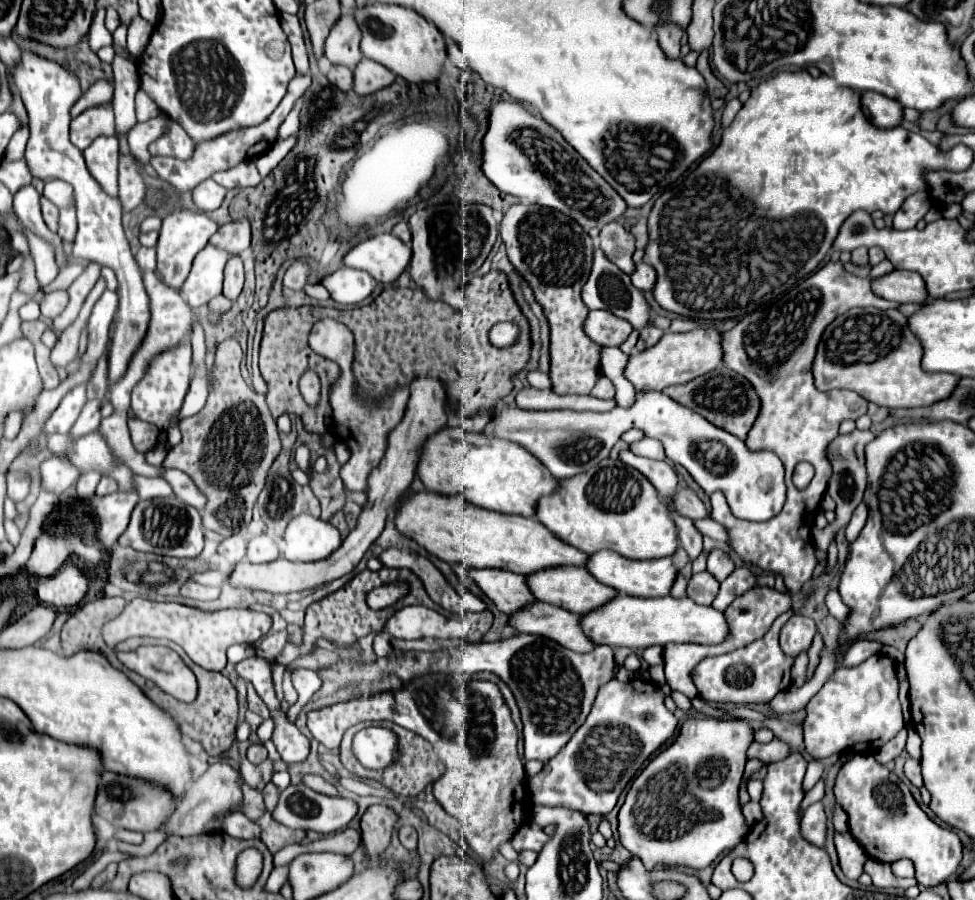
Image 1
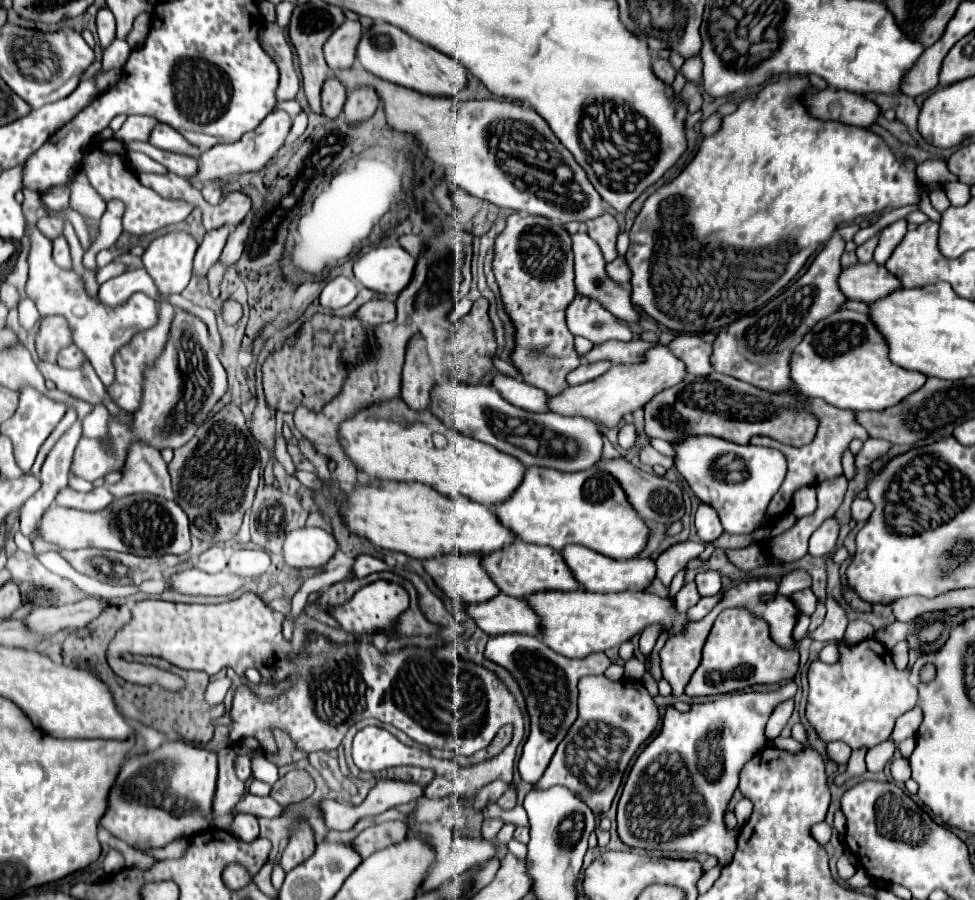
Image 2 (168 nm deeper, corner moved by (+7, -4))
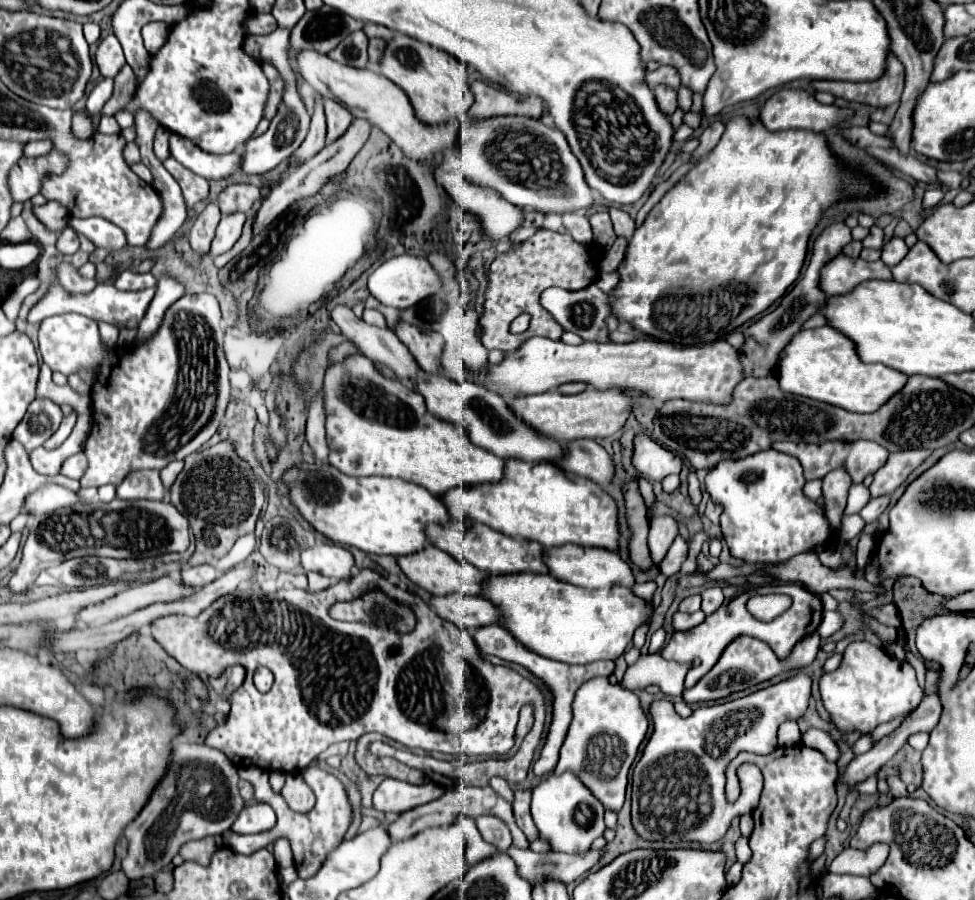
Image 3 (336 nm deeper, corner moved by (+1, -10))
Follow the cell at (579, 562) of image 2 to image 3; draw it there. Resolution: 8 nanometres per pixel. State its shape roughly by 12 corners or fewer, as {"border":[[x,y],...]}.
{"border":[[546,548],[546,566],[582,588],[634,586],[614,550]]}

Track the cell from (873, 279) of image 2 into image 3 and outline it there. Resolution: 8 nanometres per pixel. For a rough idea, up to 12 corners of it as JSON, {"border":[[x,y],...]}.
{"border":[[846,254],[820,272],[826,296],[846,294],[870,278],[890,280],[882,260],[864,262]]}

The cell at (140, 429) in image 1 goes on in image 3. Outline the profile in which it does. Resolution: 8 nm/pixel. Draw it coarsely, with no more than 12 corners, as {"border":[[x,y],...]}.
{"border":[[136,470],[122,480],[122,500],[164,500],[158,470]]}

